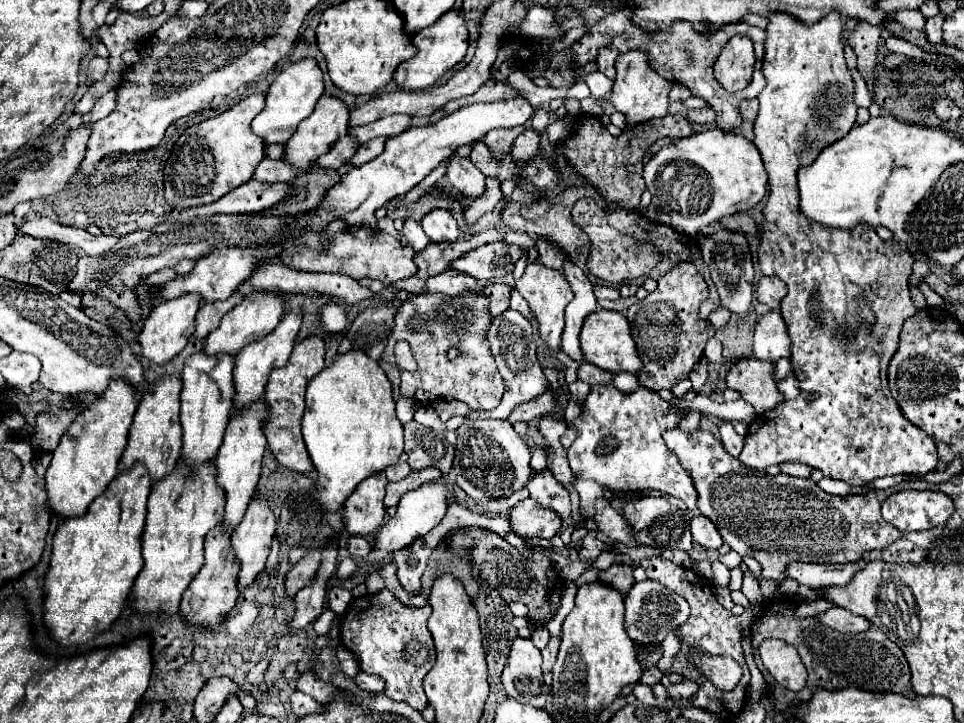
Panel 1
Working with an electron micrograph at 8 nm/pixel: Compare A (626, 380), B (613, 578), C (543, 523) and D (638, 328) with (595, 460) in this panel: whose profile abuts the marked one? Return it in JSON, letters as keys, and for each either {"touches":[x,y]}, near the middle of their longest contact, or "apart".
{"A":{"touches":[624,392]},"B":"apart","C":"apart","D":{"touches":[648,388]}}

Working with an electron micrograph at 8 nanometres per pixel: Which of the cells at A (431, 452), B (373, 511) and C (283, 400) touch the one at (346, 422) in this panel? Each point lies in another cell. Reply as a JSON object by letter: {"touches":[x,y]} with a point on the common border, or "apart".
{"A":{"touches":[402,438]},"B":{"touches":[359,483]},"C":{"touches":[302,416]}}

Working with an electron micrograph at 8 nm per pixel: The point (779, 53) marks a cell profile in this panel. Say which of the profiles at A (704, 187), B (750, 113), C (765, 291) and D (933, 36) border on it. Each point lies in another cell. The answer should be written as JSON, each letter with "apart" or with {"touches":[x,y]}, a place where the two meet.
{"A":{"touches":[762,161]},"B":{"touches":[757,109]},"C":{"touches":[783,282]},"D":"apart"}

